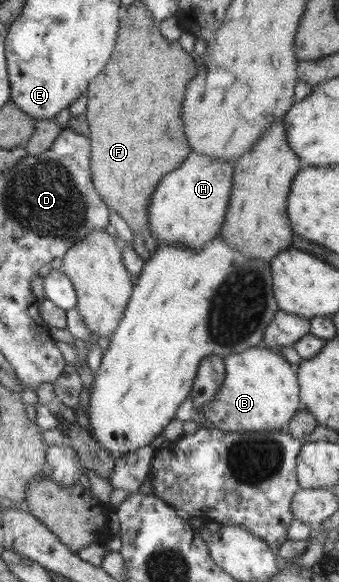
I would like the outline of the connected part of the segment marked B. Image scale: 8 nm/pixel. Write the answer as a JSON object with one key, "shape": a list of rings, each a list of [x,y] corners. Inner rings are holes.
{"shape":[[[265,346],[251,347],[239,354],[232,354],[224,360],[226,380],[218,392],[204,408],[204,417],[196,418],[199,427],[213,427],[220,431],[250,432],[250,431],[284,431],[296,412],[302,407],[299,399],[299,383],[297,373],[280,350],[268,349]]]}

